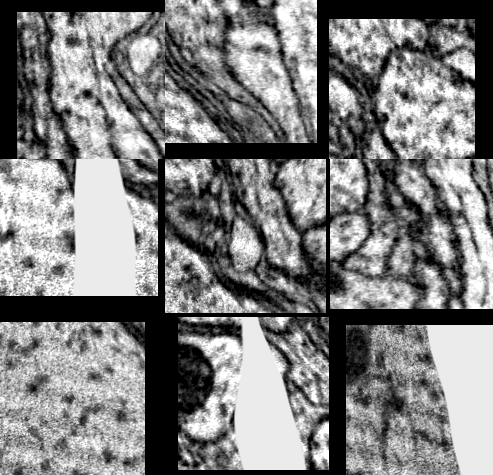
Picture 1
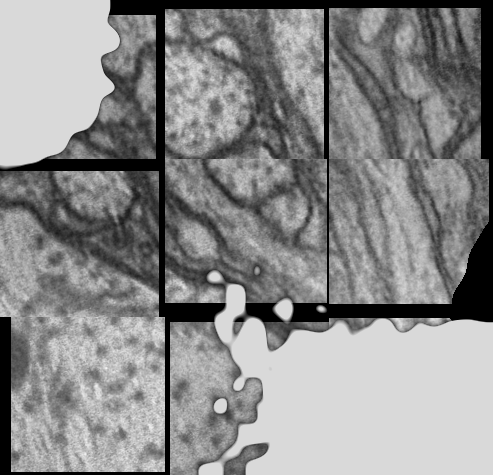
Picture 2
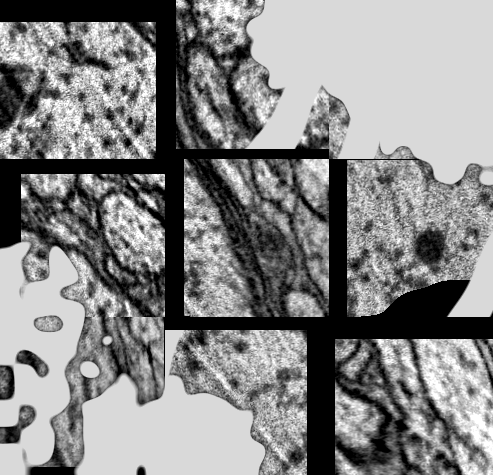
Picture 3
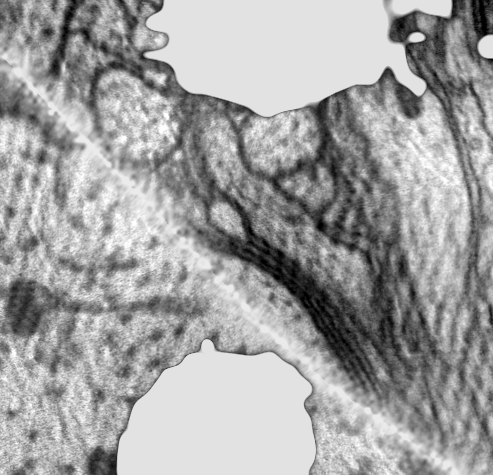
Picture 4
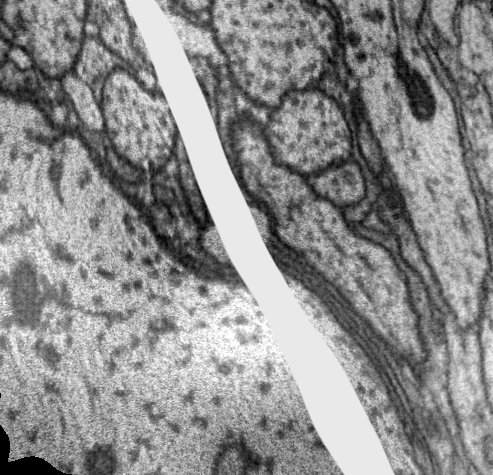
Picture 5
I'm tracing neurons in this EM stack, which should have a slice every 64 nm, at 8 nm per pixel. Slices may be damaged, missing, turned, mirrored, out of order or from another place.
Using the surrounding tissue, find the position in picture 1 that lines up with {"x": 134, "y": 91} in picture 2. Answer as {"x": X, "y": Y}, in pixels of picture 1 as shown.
{"x": 376, "y": 88}

